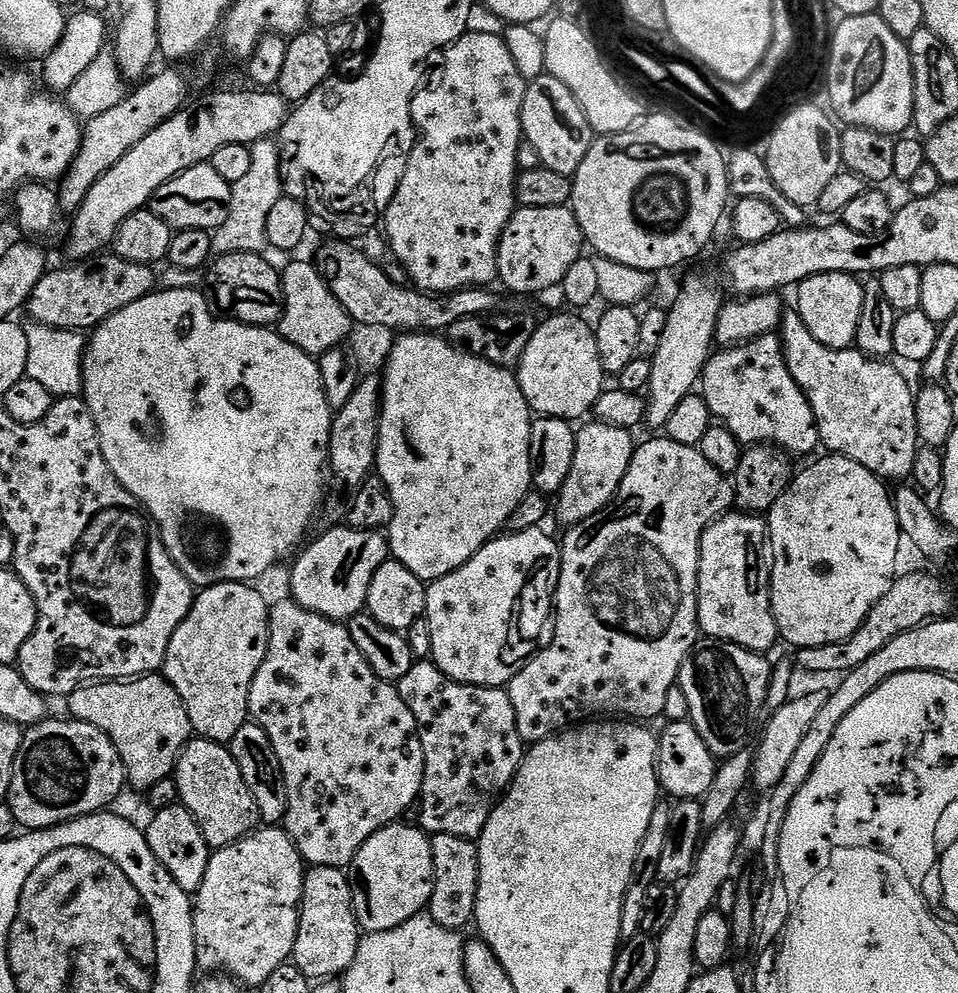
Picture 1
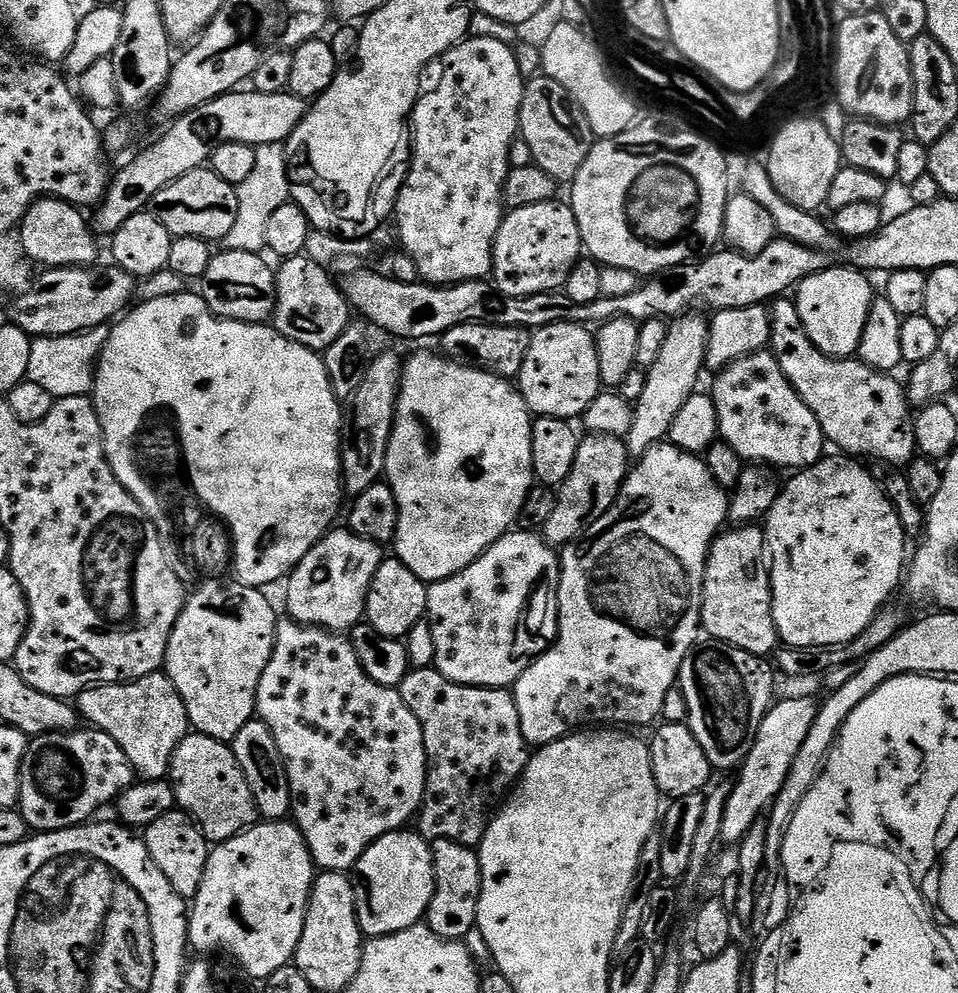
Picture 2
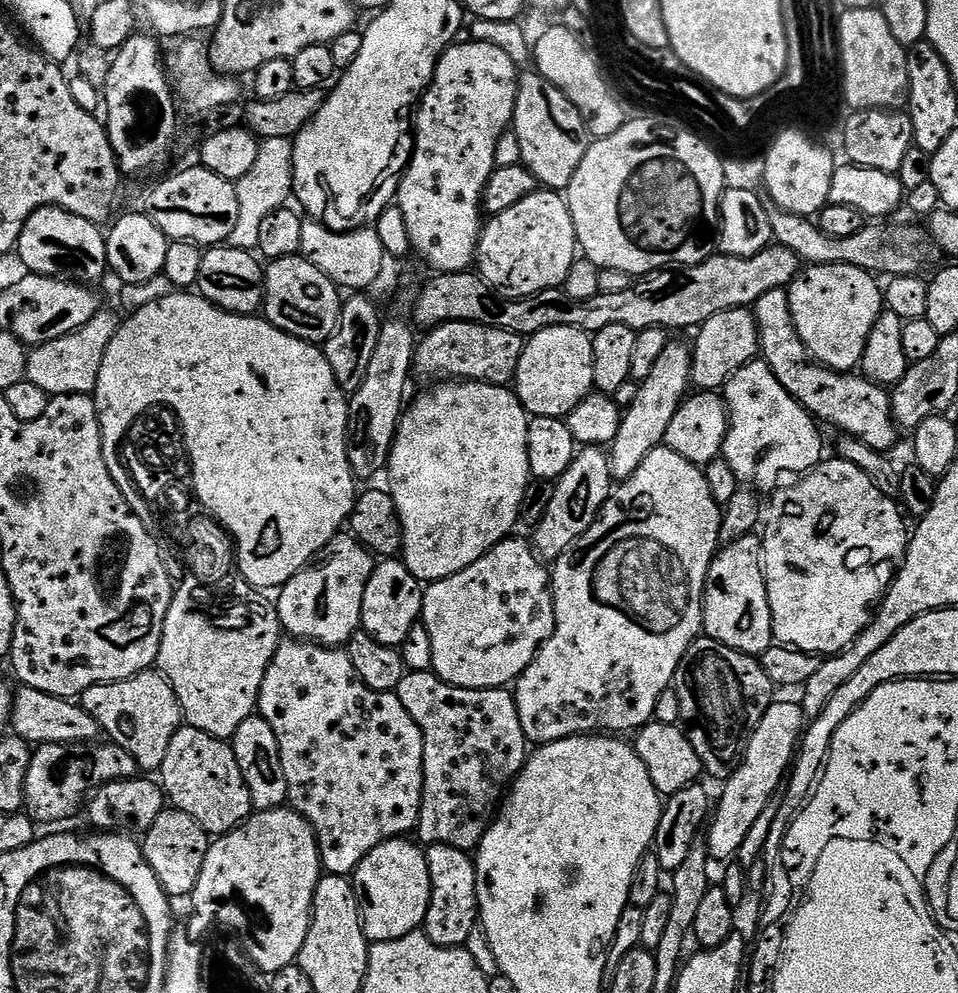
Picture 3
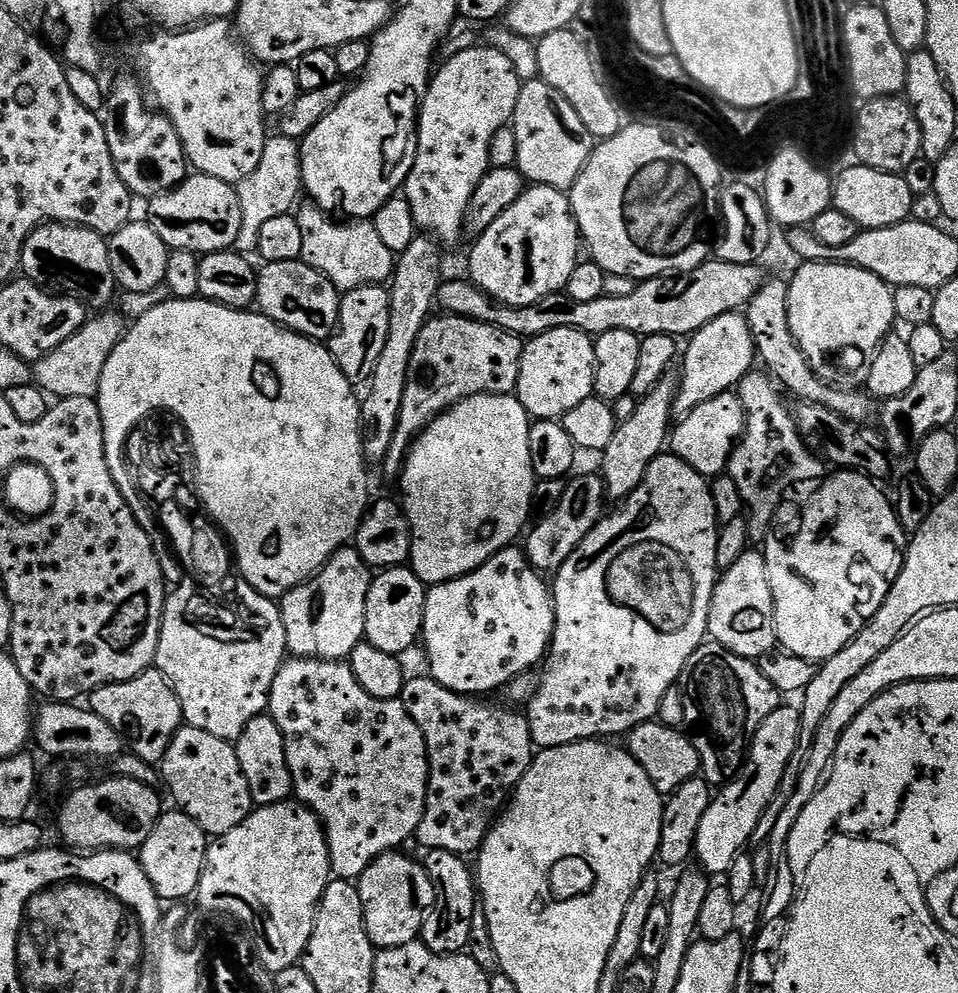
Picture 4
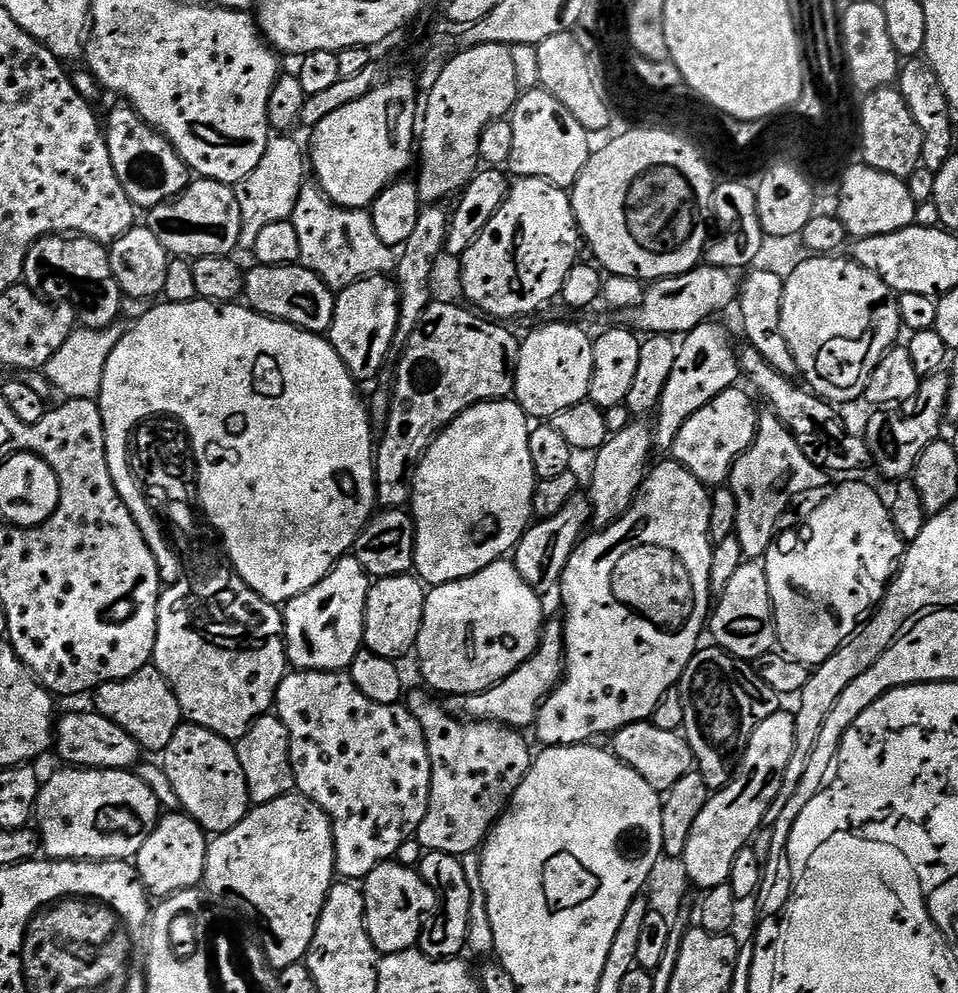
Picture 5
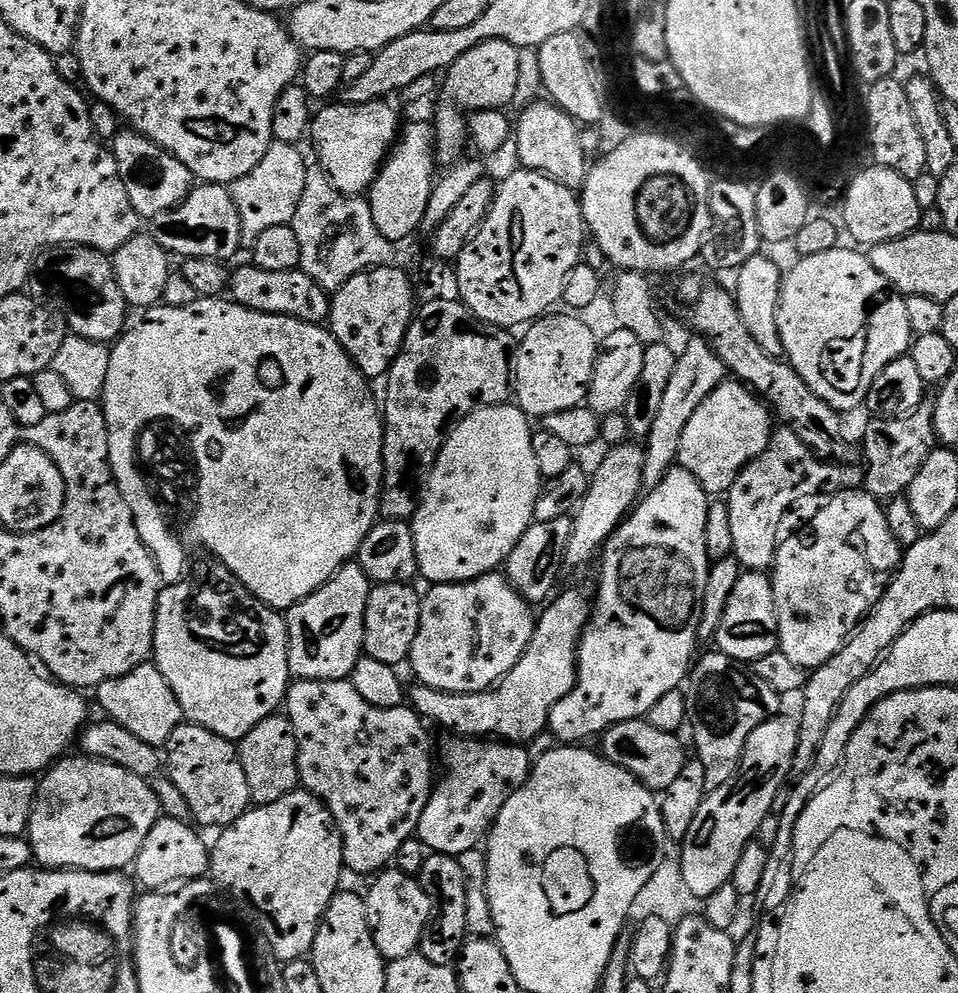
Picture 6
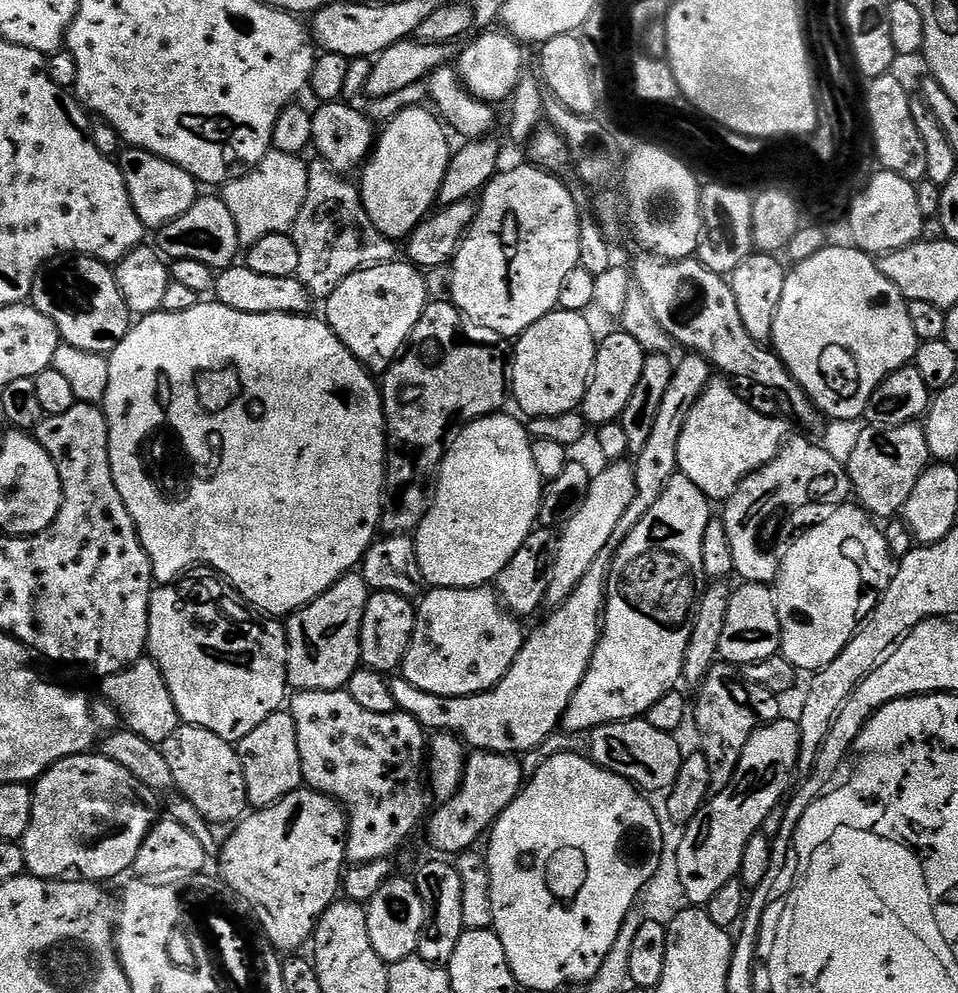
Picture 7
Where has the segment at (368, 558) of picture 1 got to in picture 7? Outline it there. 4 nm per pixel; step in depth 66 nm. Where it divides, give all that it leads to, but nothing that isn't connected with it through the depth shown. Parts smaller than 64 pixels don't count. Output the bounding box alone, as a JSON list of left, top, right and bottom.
[287,574,370,692]

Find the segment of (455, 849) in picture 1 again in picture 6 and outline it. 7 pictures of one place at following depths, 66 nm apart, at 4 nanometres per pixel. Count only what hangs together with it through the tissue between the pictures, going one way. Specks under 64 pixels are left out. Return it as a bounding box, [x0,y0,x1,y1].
[418,854,469,965]

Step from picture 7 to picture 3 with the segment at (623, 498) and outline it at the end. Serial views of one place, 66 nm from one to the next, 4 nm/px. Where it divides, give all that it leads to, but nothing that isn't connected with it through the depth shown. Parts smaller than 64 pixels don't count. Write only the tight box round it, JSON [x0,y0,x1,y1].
[610,343,692,481]

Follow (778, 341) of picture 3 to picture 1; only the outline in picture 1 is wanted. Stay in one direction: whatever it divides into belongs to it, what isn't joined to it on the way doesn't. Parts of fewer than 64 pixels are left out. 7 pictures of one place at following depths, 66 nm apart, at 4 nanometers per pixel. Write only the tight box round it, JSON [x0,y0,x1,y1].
[778,310,920,482]

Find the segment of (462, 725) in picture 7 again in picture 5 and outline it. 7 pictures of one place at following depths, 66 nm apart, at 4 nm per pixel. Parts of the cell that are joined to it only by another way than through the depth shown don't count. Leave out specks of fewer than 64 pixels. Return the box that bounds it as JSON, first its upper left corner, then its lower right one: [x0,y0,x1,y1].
[446,619,564,730]

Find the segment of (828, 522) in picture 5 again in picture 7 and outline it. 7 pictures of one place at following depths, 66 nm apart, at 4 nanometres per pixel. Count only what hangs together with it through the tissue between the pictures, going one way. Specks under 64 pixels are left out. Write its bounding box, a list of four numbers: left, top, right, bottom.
[774,503,894,674]

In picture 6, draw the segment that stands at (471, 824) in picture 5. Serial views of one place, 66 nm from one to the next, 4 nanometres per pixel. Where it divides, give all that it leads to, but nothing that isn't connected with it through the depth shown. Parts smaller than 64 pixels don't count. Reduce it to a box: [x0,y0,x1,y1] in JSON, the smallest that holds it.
[416,735,530,857]

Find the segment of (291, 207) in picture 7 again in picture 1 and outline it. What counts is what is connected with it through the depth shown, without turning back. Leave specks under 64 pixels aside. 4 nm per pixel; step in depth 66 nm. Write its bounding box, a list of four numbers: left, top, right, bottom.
[212,138,284,257]

